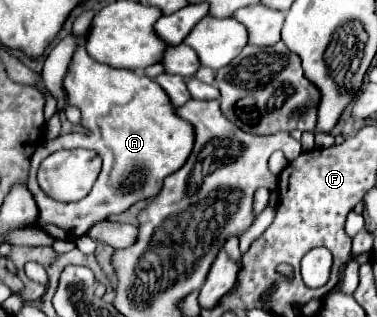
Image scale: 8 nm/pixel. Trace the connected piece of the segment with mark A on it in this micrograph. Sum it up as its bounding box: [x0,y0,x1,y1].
[28,47,196,241]

